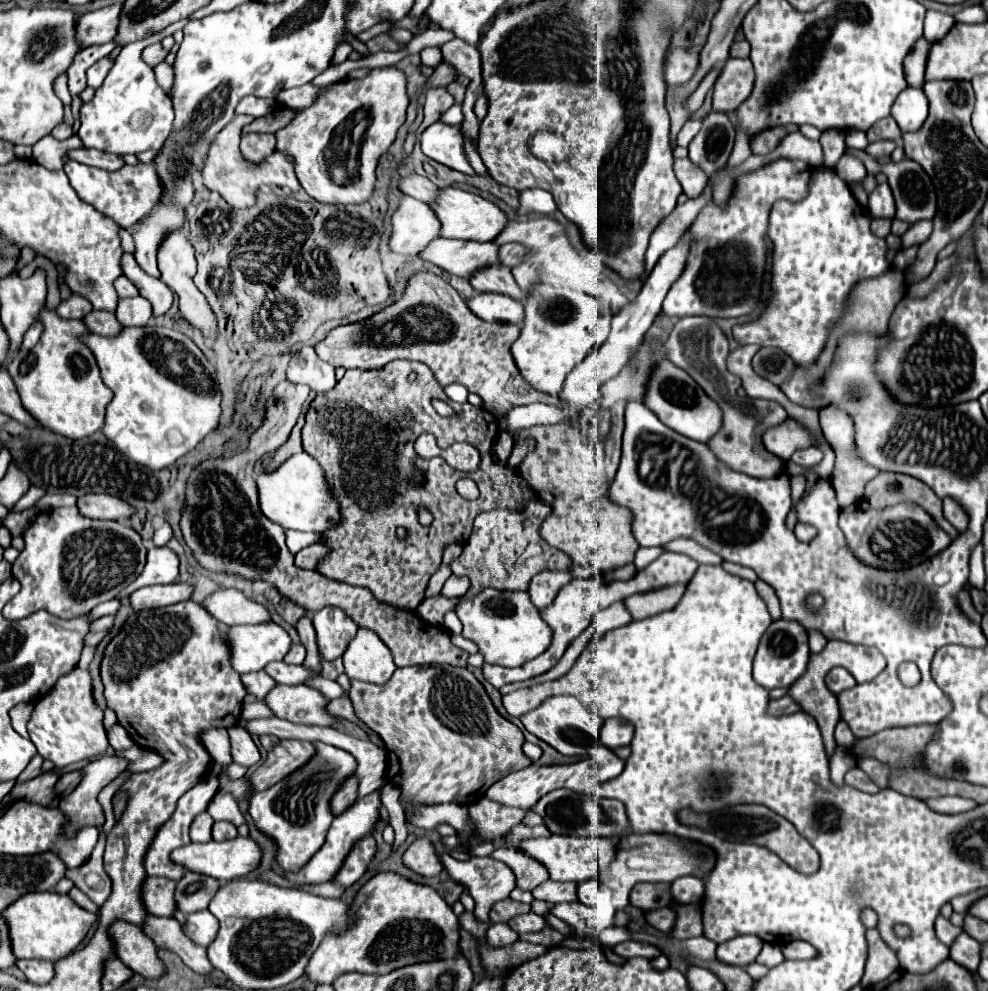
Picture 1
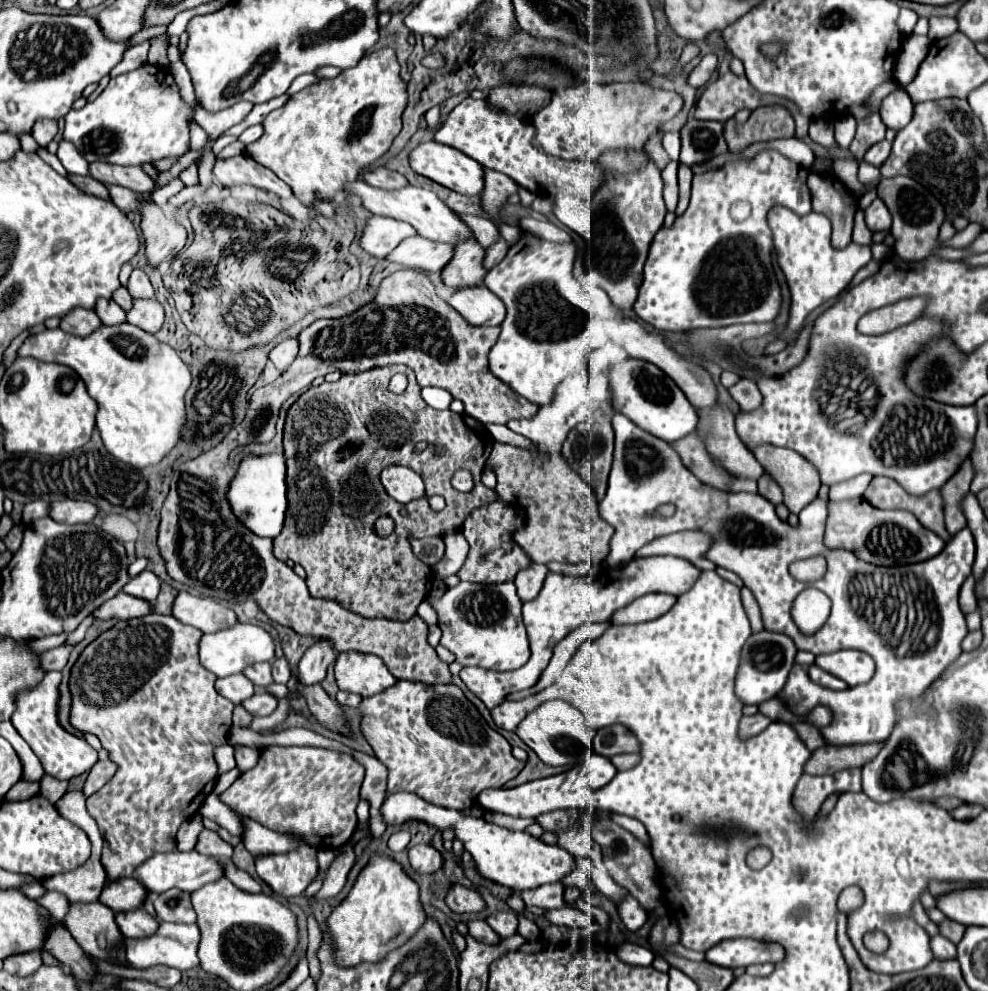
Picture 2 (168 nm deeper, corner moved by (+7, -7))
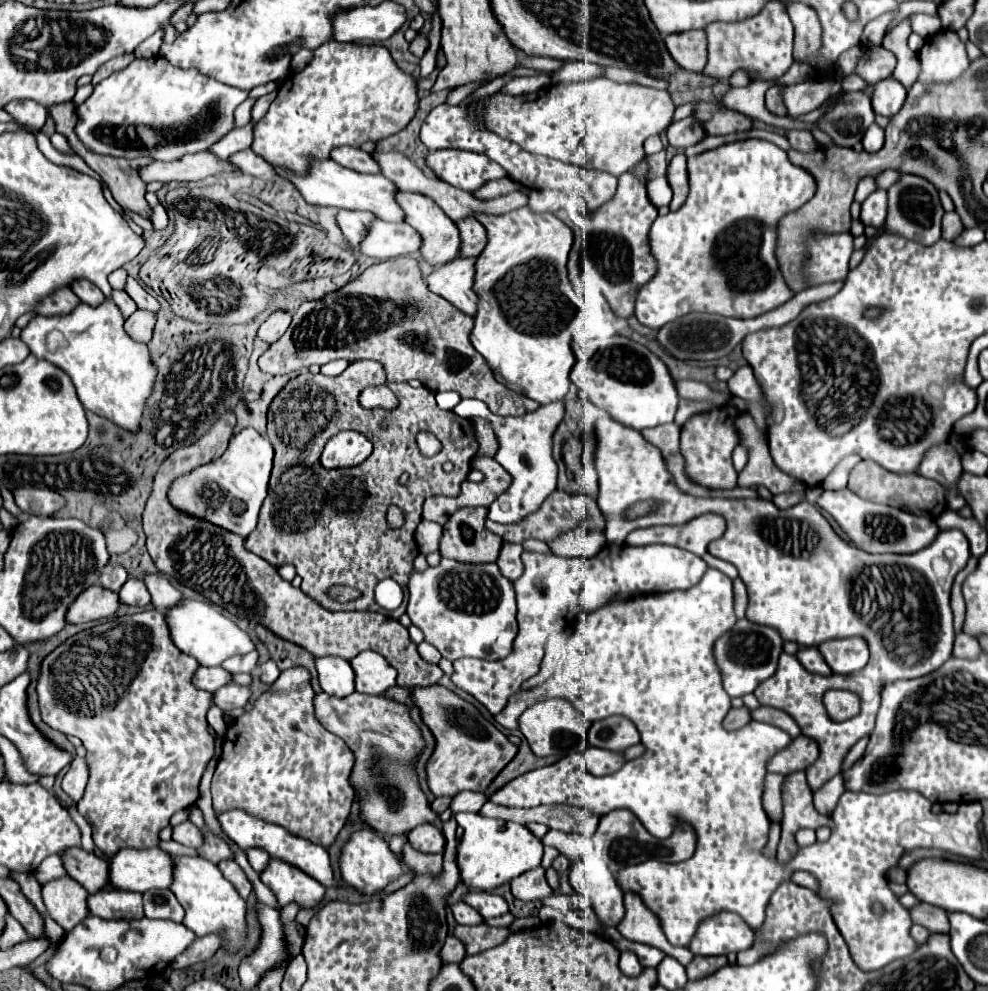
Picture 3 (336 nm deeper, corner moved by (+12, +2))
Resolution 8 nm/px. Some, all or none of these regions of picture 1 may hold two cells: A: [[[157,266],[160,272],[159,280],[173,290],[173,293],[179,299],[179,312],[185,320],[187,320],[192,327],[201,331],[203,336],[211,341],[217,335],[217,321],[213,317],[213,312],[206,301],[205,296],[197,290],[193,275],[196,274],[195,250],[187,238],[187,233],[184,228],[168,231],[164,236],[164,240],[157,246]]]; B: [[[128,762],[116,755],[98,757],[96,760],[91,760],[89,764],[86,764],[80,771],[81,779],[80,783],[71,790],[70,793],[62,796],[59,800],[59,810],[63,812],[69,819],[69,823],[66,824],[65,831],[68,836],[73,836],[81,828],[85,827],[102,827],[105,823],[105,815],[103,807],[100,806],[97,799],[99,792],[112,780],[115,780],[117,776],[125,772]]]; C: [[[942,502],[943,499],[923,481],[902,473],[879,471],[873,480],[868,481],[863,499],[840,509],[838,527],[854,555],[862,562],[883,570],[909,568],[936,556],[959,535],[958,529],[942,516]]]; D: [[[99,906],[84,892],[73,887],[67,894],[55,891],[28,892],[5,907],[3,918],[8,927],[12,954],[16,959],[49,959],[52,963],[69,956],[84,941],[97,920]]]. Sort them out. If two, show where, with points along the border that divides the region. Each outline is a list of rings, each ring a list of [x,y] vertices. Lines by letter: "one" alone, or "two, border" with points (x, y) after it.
A: one
B: one
C: two, border (863, 499), (876, 508), (894, 505), (902, 501), (914, 501), (945, 533), (953, 538)
D: two, border (67, 894), (81, 908), (95, 913)

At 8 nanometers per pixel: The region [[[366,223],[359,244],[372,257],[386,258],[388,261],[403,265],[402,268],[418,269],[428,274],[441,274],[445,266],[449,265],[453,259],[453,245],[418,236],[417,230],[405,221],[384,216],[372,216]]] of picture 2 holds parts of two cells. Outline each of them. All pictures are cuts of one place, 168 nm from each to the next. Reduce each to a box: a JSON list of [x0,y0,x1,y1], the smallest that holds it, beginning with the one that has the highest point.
[[359,216,418,258],[386,236,454,274]]

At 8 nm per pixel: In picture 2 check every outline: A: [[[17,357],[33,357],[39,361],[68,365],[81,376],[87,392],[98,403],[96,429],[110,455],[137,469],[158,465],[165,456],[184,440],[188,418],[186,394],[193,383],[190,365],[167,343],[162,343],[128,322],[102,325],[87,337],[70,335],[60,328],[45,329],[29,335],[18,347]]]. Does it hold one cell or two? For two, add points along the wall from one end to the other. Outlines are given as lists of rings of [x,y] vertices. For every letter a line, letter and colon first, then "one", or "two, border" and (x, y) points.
A: one

